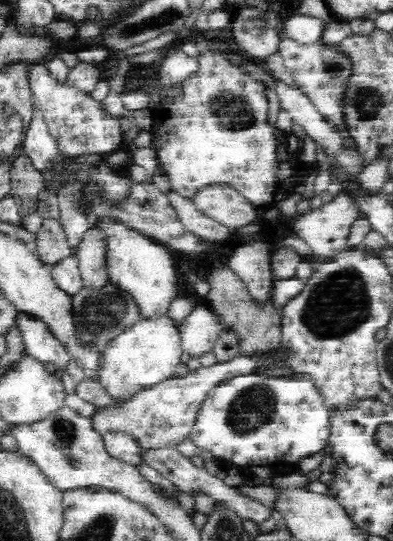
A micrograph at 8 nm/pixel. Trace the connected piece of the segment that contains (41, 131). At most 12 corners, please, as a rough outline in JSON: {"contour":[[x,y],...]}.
{"contour":[[34,106],[23,151],[42,170],[59,149]]}

